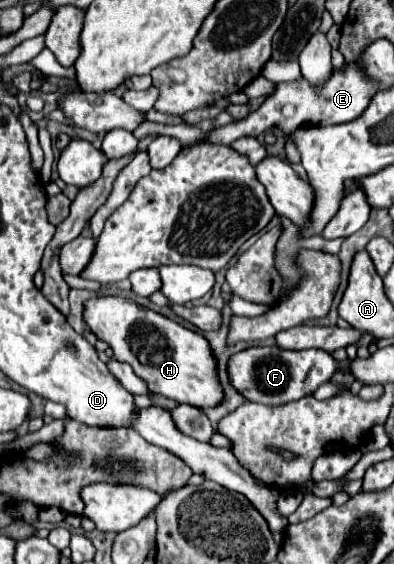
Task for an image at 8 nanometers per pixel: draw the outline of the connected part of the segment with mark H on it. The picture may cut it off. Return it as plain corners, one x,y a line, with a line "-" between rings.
99,297
85,303
85,323
97,339
105,341
113,349
115,359
133,367
135,375
141,377
155,395
193,405
197,409
219,407
223,403
225,395
219,383
217,357
201,333
121,297

